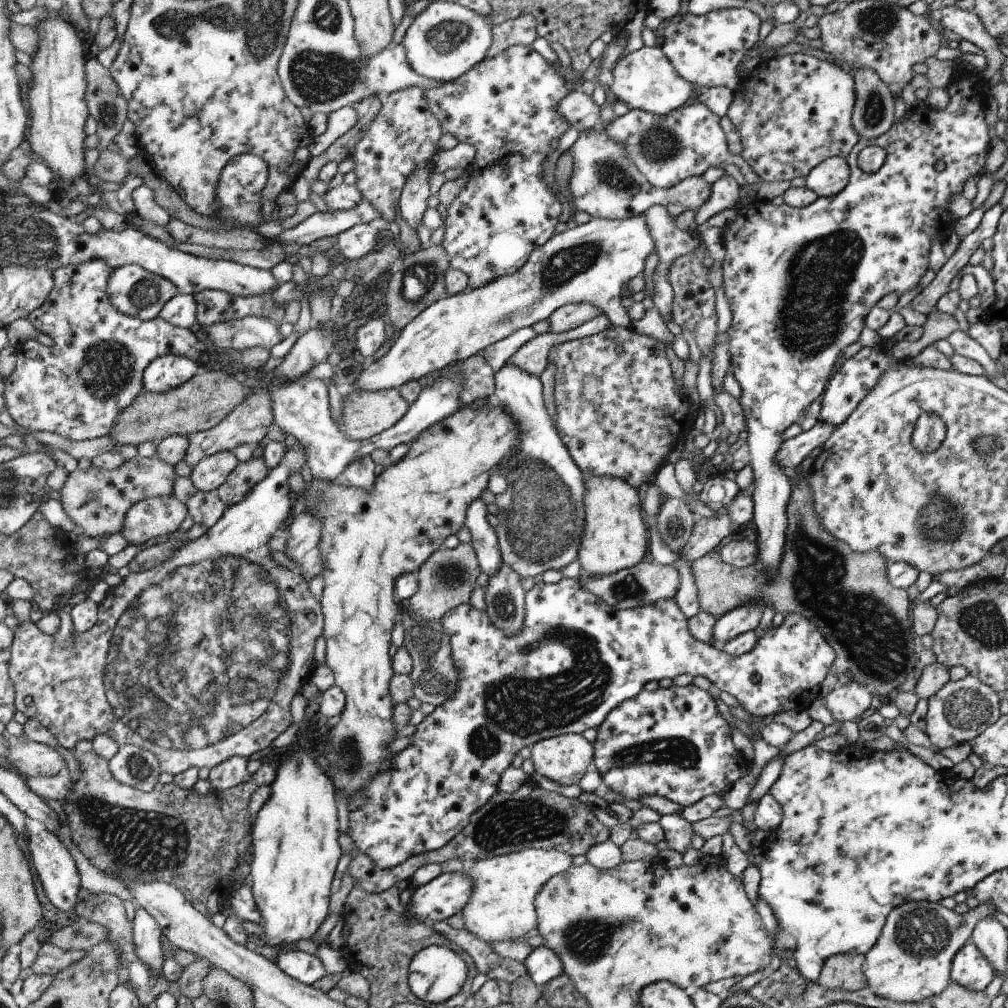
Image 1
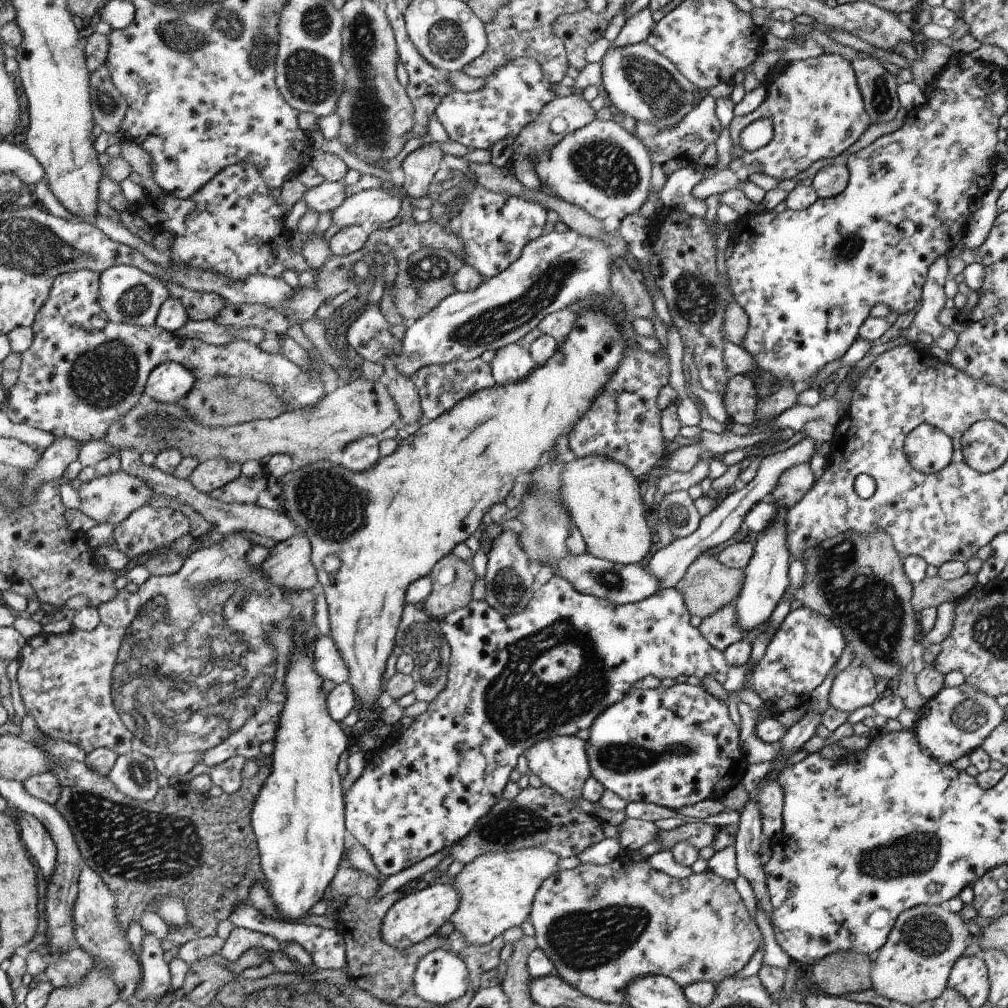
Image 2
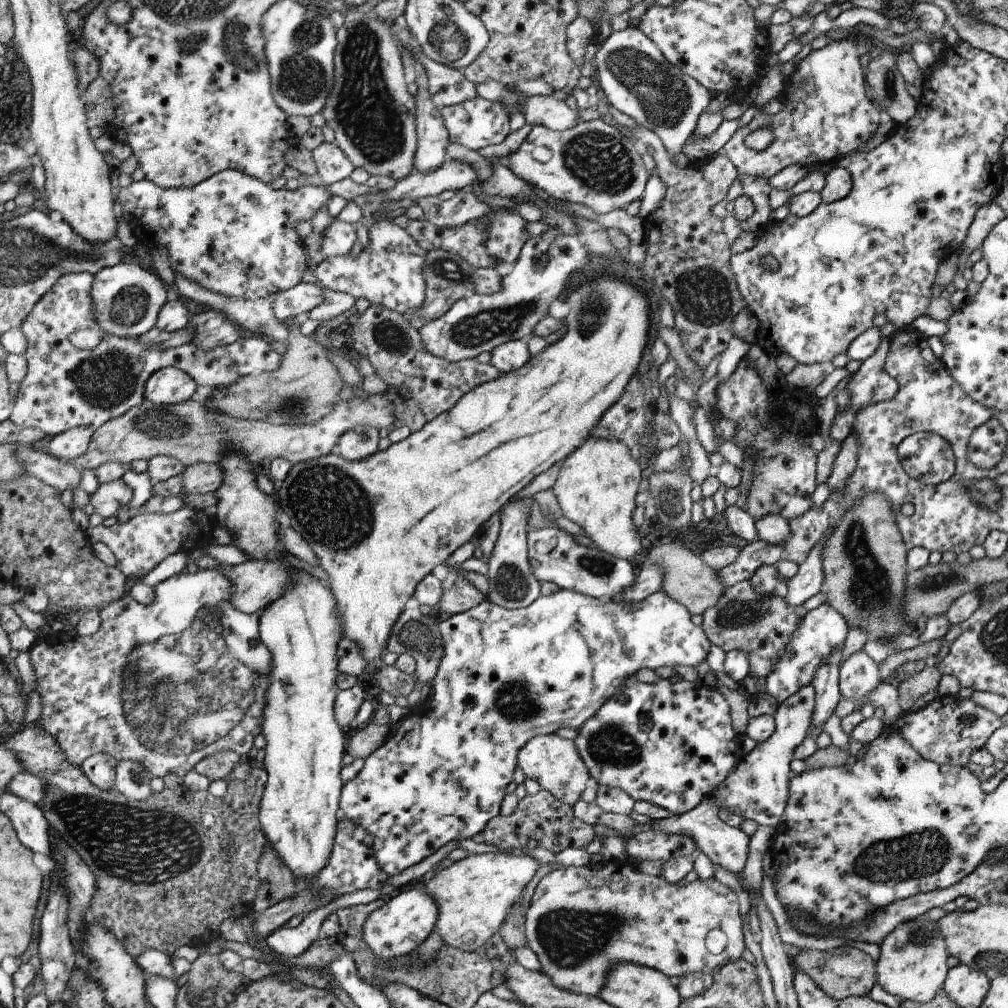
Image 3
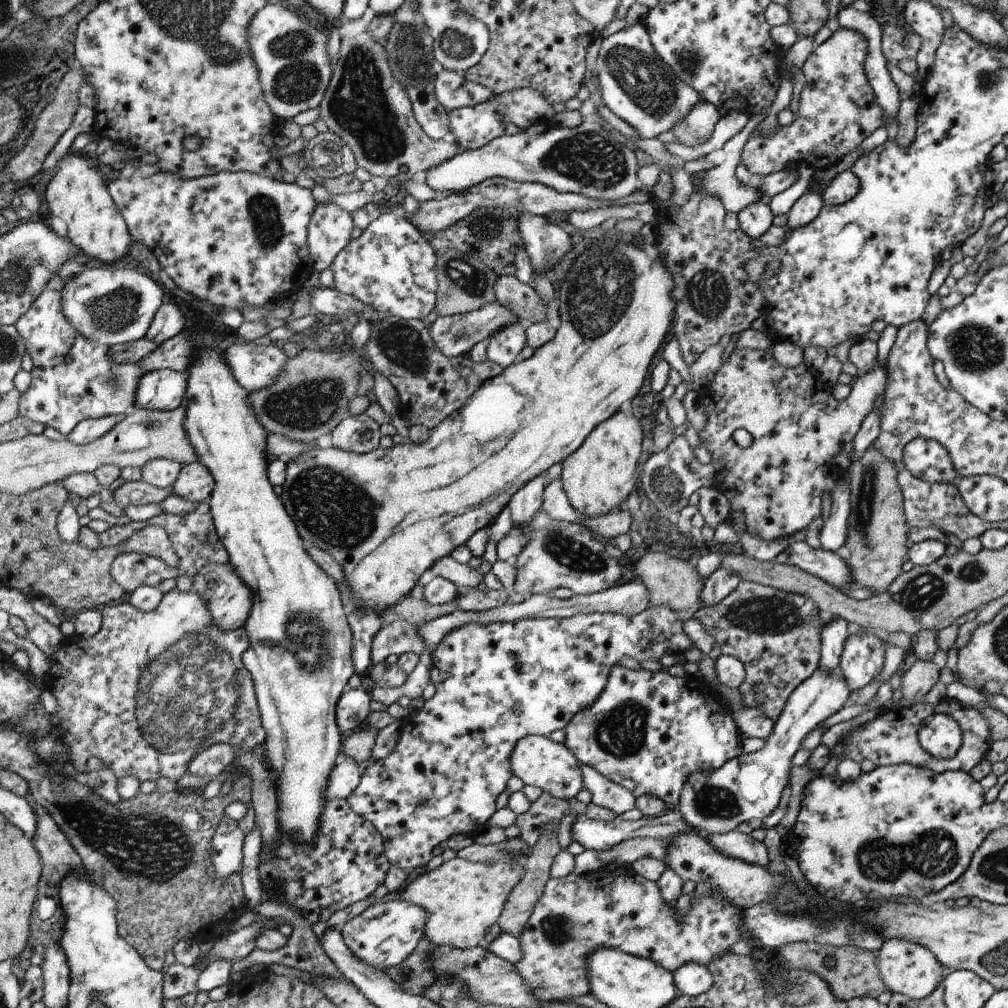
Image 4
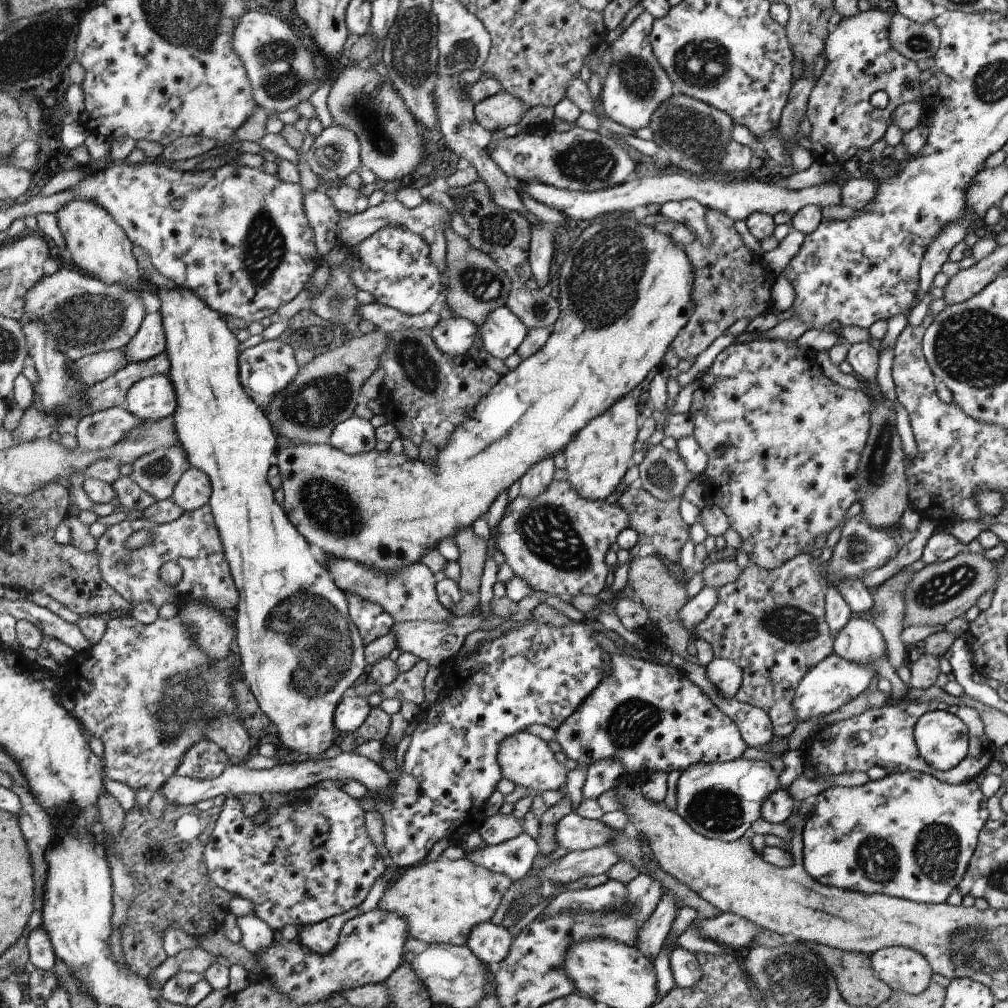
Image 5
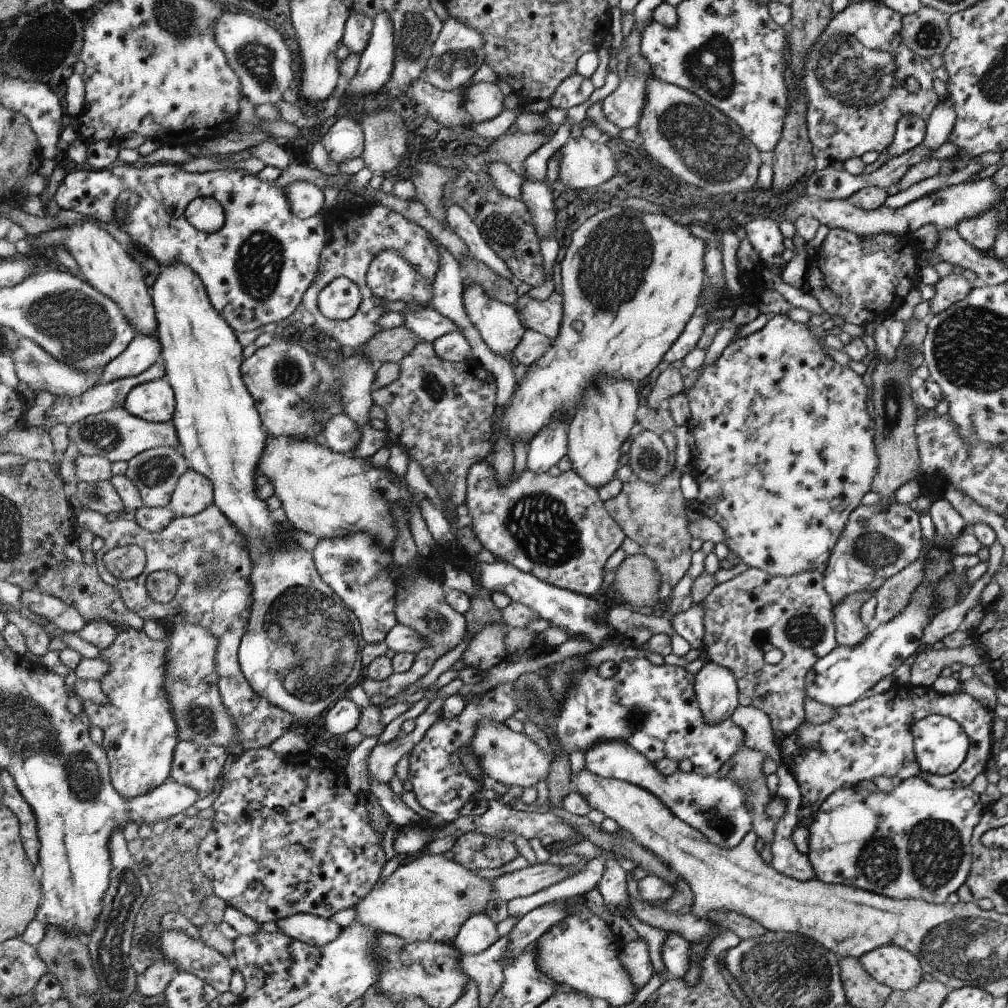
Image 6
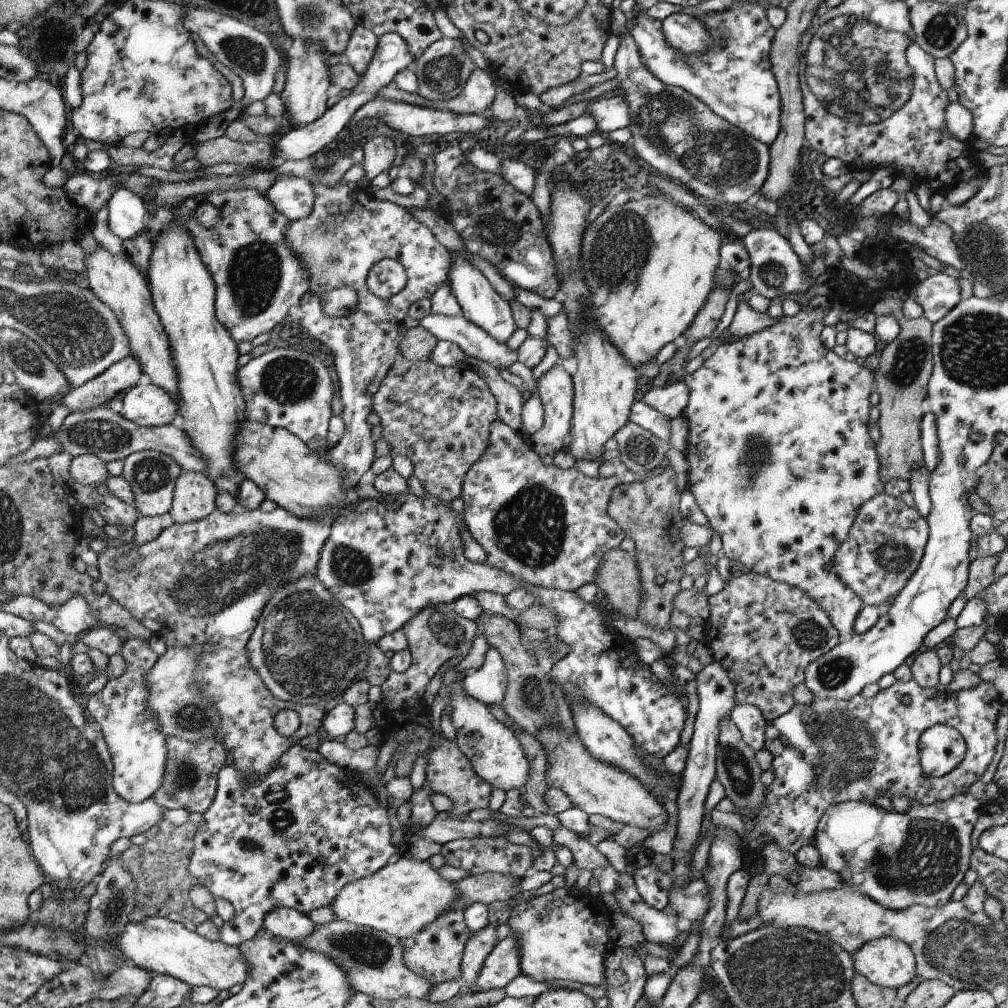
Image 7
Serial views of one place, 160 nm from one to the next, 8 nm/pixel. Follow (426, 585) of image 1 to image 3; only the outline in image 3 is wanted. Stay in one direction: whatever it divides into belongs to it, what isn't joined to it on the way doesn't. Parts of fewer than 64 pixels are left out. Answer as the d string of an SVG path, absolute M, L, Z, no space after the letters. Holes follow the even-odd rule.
M450 568L442 584L443 597L436 606L438 608L437 614L440 617L469 611L486 600L486 594L455 568Z

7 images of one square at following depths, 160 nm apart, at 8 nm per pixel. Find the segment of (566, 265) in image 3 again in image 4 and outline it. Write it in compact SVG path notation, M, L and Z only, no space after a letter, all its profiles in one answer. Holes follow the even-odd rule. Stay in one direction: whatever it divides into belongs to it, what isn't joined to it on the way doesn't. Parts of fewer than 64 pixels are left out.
M520 211L518 216L521 220L522 236L525 236L523 248L529 254L534 274L546 273L572 248L571 234L561 226L552 224L545 216L532 214L530 211ZM498 302L484 305L477 311L470 311L464 314L454 316L439 316L431 324L430 332L433 333L436 347L450 358L468 354L472 346L481 340L485 342L489 336L497 334L502 327L508 327L509 324L517 323L519 318L516 313L510 312L509 308Z

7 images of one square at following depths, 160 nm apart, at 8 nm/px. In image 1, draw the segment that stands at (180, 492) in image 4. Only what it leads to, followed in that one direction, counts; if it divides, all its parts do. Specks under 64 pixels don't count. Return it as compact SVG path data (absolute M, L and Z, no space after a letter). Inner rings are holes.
M220 451L193 465L189 477L198 490L209 493L218 490L238 466L240 462L235 452Z

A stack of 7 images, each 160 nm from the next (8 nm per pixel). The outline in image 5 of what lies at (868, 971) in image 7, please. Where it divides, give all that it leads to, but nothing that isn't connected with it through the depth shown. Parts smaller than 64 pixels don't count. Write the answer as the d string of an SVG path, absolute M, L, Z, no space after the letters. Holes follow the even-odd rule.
M886 947L870 955L876 976L893 991L917 995L934 974L925 956L908 947Z

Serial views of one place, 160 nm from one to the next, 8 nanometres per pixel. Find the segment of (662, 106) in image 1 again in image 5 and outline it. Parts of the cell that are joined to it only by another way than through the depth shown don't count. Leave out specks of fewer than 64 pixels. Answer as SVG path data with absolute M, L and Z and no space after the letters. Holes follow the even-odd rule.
M645 10L626 27L620 38L612 43L610 71L603 72L605 79L600 96L601 112L631 131L649 126L657 106L676 93L673 82L653 53L654 21L653 13Z

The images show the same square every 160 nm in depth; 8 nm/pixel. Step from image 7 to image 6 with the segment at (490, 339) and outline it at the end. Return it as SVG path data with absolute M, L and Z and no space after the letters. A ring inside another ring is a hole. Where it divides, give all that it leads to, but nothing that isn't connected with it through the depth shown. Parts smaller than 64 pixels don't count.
M430 304L424 310L403 314L405 322L402 326L408 327L422 340L433 343L438 337L458 331L461 328L450 318L440 314Z

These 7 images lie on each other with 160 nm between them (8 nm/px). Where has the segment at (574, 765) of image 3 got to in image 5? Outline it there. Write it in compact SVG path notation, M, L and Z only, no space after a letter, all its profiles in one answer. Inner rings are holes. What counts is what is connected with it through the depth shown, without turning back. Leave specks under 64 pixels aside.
M527 729L516 735L510 735L502 742L498 762L503 778L512 780L515 786L532 788L532 790L538 790L539 793L544 790L560 790L566 786L566 770L562 766L562 760L556 760L550 746L538 736L530 734Z

